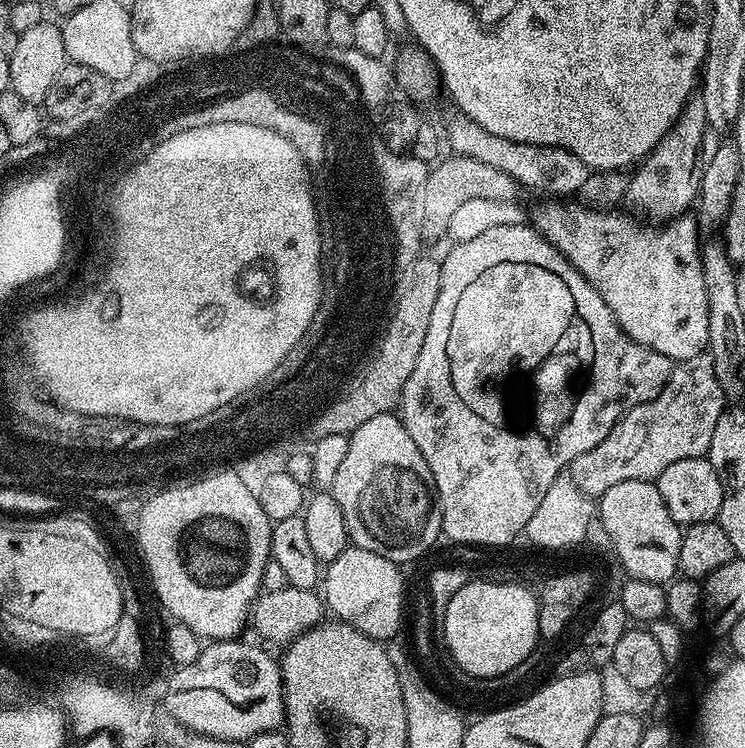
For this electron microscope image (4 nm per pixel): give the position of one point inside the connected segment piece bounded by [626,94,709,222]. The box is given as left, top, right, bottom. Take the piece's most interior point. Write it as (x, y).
(666, 184)

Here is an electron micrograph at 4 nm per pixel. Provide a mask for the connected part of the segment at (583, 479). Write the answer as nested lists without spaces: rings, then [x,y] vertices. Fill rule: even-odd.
[[[699,359],[686,360],[677,363],[672,370],[670,382],[650,402],[642,402],[626,412],[618,423],[594,446],[592,450],[586,450],[570,466],[570,478],[582,490],[582,494],[598,498],[610,490],[610,486],[618,486],[618,482],[630,482],[631,480],[655,481],[673,462],[682,462],[682,458],[707,457],[710,438],[714,434],[714,426],[718,426],[718,418],[726,410],[726,401],[722,388],[715,377],[715,371],[711,363],[700,364]]]

